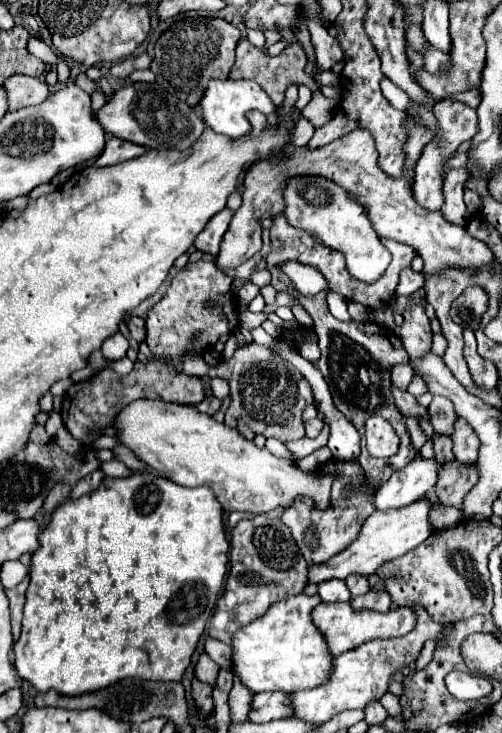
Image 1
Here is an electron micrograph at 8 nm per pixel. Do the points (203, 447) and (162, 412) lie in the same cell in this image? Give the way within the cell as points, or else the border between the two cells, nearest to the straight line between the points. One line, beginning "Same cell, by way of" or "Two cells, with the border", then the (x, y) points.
Same cell, by way of (197, 448)

